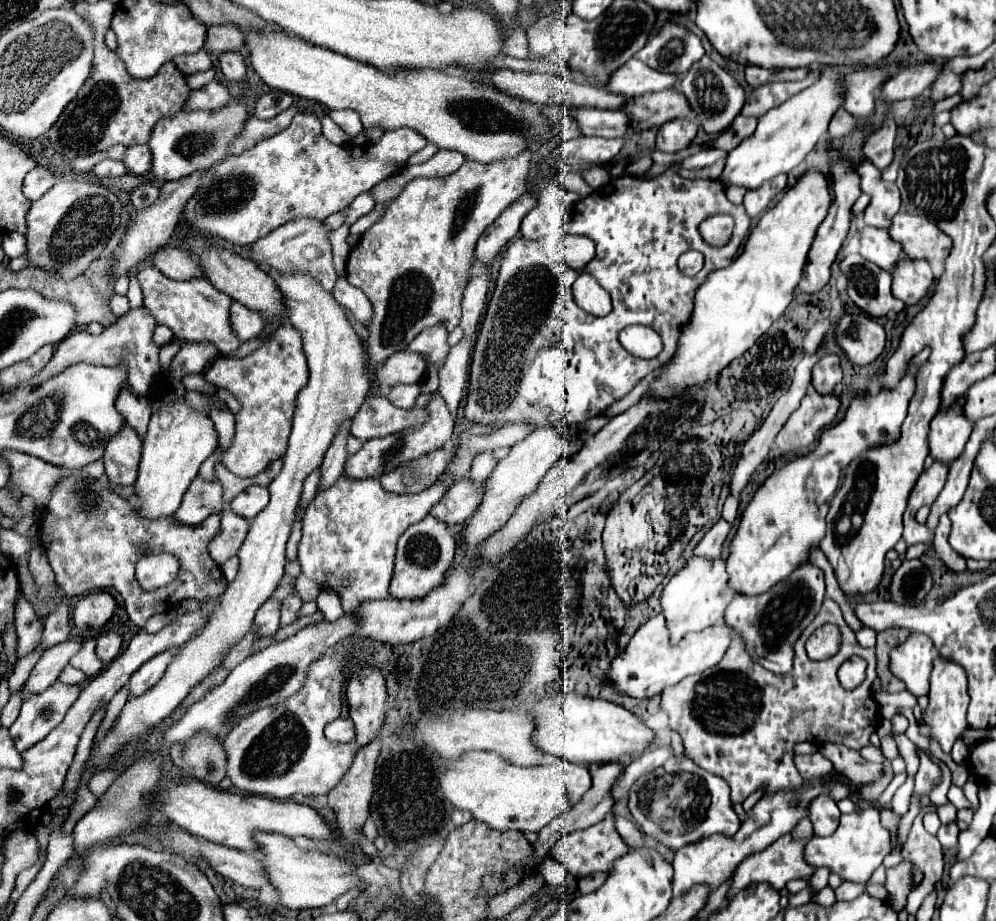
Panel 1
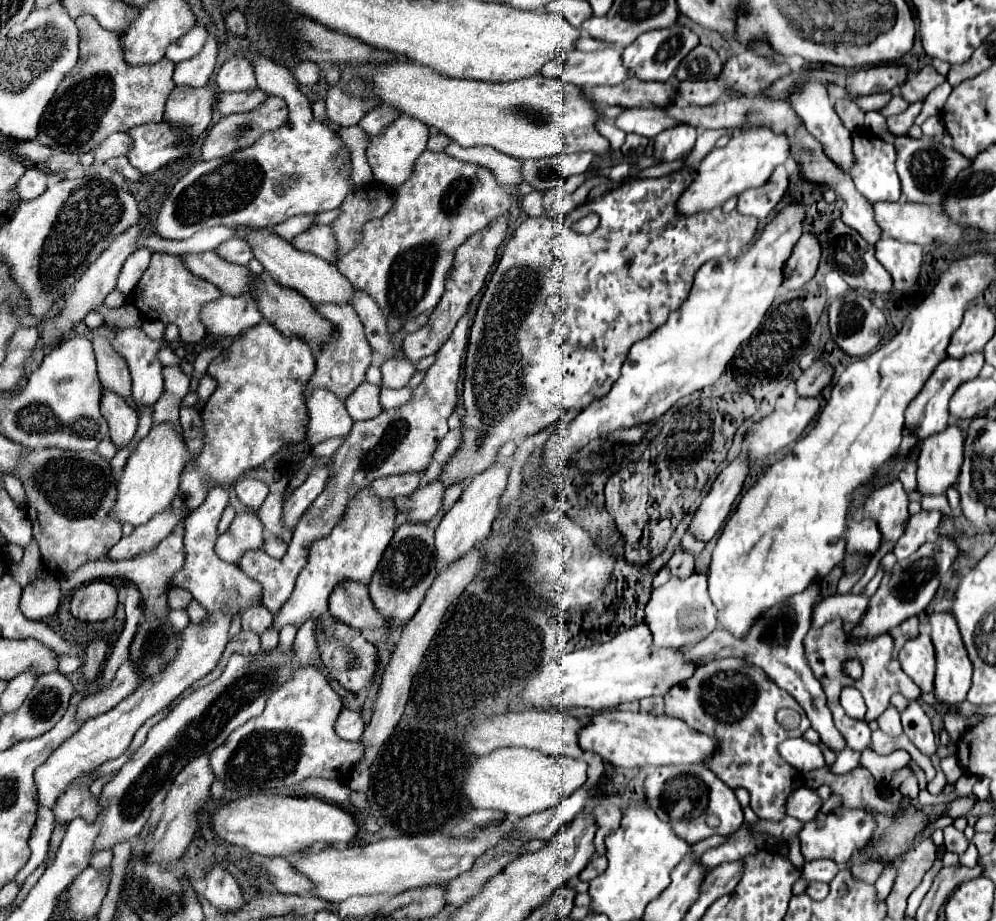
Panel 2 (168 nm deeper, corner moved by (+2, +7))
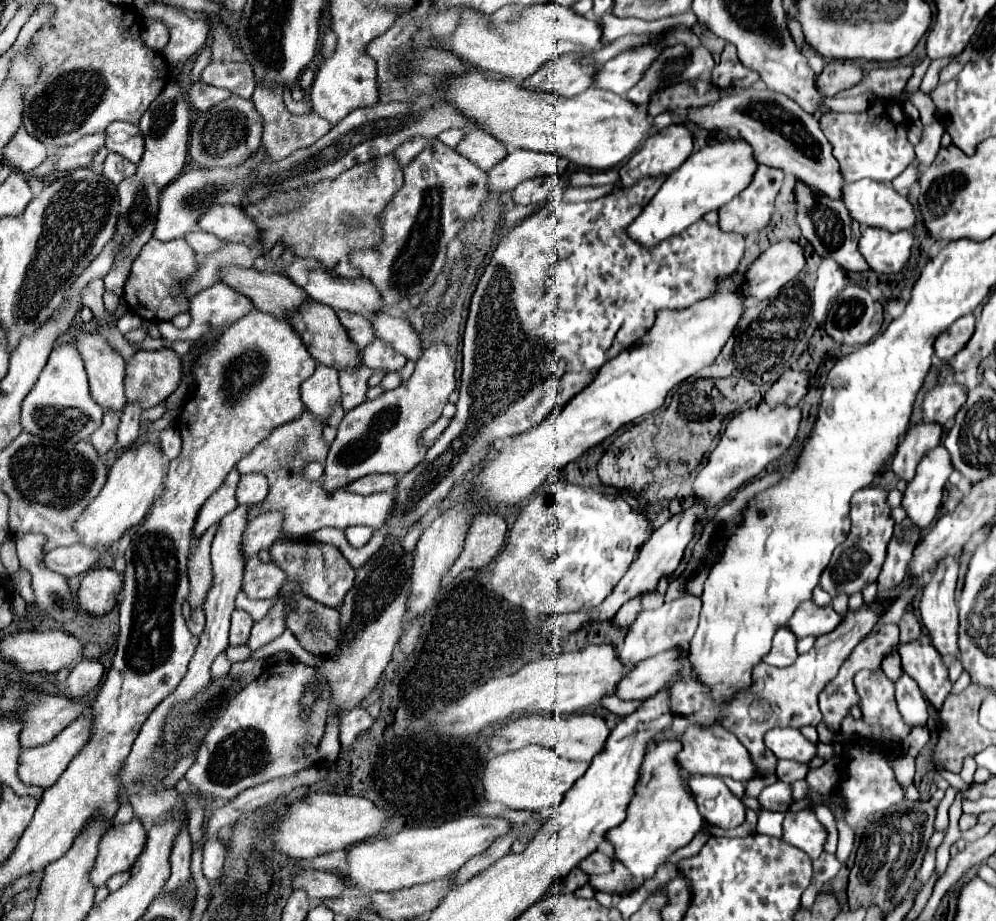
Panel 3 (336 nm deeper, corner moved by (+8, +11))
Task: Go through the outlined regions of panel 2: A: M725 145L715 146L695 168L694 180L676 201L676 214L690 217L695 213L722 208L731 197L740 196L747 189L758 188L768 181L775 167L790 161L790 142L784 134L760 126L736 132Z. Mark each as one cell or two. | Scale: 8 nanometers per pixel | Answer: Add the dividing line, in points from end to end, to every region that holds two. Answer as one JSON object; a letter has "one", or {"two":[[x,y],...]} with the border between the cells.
{"A":"one"}

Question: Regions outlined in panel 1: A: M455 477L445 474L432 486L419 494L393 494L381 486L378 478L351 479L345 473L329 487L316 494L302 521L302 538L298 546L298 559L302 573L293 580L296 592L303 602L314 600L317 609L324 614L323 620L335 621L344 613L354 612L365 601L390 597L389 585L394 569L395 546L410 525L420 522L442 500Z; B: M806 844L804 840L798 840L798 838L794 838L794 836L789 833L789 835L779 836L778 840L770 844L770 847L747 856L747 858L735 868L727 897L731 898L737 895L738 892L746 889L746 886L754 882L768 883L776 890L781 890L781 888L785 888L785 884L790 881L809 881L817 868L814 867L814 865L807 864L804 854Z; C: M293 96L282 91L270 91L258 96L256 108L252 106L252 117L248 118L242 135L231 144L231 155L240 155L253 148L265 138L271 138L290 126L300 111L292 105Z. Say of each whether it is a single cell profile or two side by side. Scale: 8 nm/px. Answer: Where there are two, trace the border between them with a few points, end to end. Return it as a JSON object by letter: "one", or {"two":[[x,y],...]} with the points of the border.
{"A":{"two":[[315,600],[323,588],[330,588],[337,594],[341,608],[345,612]]},"B":"one","C":{"two":[[293,105],[266,119],[253,115]]}}

